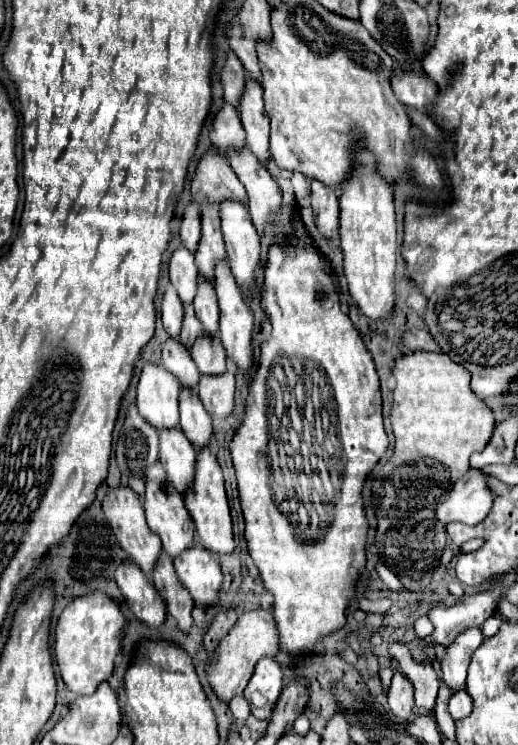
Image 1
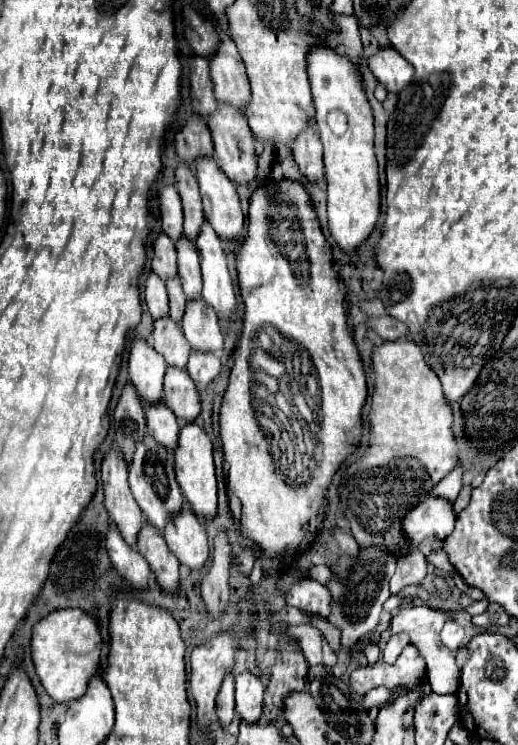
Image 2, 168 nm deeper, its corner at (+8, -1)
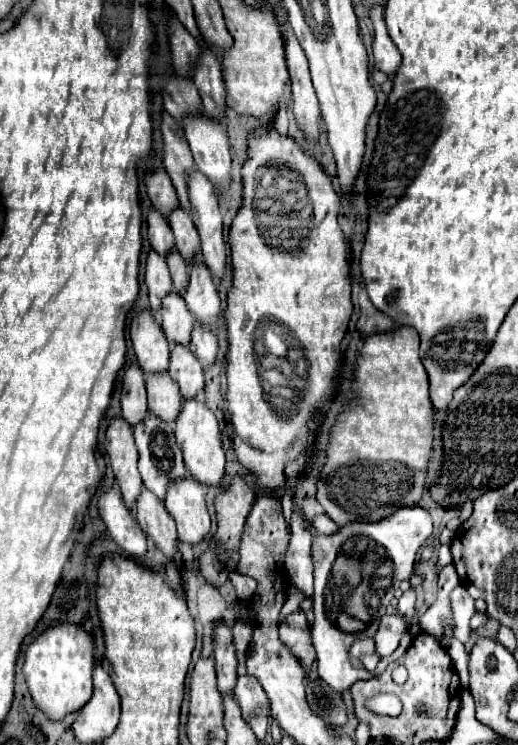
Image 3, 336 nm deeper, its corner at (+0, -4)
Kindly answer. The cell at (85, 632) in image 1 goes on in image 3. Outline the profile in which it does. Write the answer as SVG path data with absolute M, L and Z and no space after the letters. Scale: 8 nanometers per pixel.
M60 623L42 631L28 647L22 667L34 705L52 721L60 721L76 713L92 697L94 643L90 633L72 623Z

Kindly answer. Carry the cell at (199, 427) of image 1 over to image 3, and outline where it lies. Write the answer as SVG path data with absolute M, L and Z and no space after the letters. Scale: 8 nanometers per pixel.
M170 345L170 377L180 385L180 393L184 399L198 397L204 389L204 373L198 359L188 347Z

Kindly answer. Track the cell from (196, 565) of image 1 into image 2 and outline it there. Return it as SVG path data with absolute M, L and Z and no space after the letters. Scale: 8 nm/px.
M188 506L182 508L178 520L166 526L164 538L170 552L188 570L200 570L206 564L208 560L206 530Z

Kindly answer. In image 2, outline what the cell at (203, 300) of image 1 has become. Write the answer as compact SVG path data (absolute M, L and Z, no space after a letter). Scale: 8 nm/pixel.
M182 238L178 244L178 278L182 282L184 294L188 300L196 300L202 294L202 272L200 272L200 258L194 244Z

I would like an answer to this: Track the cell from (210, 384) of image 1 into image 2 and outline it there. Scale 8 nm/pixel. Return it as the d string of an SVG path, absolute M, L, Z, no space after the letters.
M192 352L188 360L188 374L194 380L194 384L204 390L210 382L216 380L220 374L220 356L218 354L202 354L202 352Z

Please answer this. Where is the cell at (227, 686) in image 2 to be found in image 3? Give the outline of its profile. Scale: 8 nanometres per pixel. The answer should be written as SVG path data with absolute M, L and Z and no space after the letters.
M222 621L216 623L212 641L214 641L212 657L216 661L218 689L222 693L224 691L230 693L236 685L236 679L238 679L238 675L236 675L236 653L234 653L234 645L232 645L232 633Z

